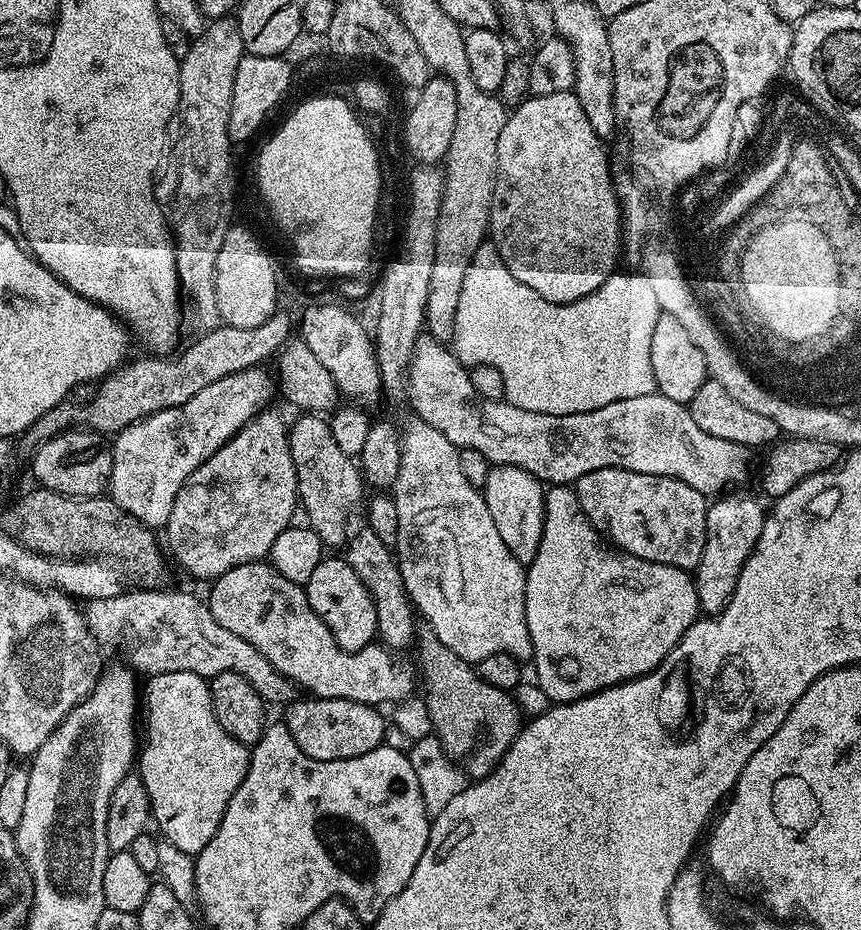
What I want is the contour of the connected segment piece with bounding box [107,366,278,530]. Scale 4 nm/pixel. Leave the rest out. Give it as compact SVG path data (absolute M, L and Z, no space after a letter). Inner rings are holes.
M257 366L226 374L226 378L218 378L218 382L198 390L198 394L194 394L194 398L190 398L182 407L167 408L115 433L110 444L112 469L107 487L110 499L130 514L134 514L134 518L138 518L138 522L148 528L163 529L170 518L170 510L174 510L174 498L178 498L178 494L188 483L190 474L194 474L194 470L198 470L198 466L210 459L227 440L237 436L259 412L265 411L271 405L268 403L272 399L277 399L277 381L273 373L269 369L267 372L266 369L267 367Z

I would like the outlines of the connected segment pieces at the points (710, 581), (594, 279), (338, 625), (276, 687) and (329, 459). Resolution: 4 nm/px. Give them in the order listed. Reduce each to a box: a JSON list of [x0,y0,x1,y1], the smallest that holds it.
[[694,491,766,618],[488,91,622,304],[302,559,378,652],[86,590,298,706],[288,414,366,549]]

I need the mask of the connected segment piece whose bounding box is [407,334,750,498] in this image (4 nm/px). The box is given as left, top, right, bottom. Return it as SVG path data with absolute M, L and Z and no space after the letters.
M421 334L418 342L414 346L414 354L412 361L408 367L408 391L407 395L412 396L412 404L416 407L415 415L419 419L424 420L430 426L434 426L436 430L442 430L442 434L446 434L446 438L450 438L450 442L456 448L469 448L470 450L478 450L478 454L482 454L487 458L489 465L509 464L510 466L518 466L522 470L526 470L530 474L534 474L545 485L567 484L575 485L576 481L582 479L586 474L590 474L594 470L602 470L603 468L621 468L622 470L634 470L638 474L658 474L659 476L669 476L670 478L678 478L682 482L686 482L688 486L694 486L694 490L698 490L698 494L702 494L706 498L716 498L721 494L727 493L733 486L740 486L744 479L748 476L748 456L749 449L743 444L735 444L734 442L726 442L726 438L714 438L714 434L706 434L706 430L698 430L698 422L694 422L694 418L688 412L687 404L679 404L674 402L674 398L666 398L662 393L654 391L650 394L642 394L634 398L622 398L618 402L610 402L610 406L602 406L598 410L586 410L582 414L542 414L541 412L531 412L530 410L522 410L508 403L503 398L491 400L488 396L483 396L476 389L476 384L472 381L469 369L456 357L455 352L443 340L435 340L429 334Z

